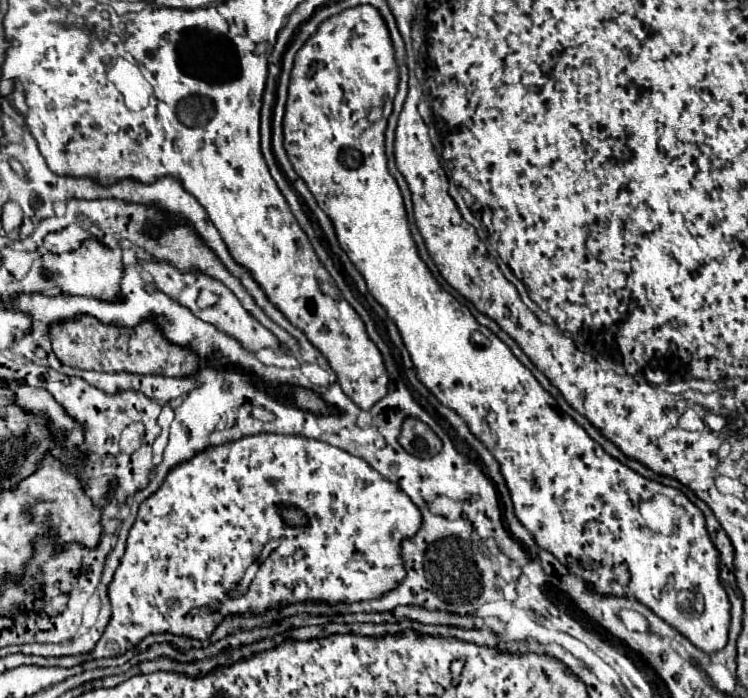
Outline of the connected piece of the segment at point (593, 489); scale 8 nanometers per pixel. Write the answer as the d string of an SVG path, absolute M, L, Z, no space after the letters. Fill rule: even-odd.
M372 5L346 9L326 19L314 37L310 37L298 51L290 77L284 115L284 147L294 171L304 179L320 209L332 219L340 247L366 279L372 297L396 323L414 361L418 379L438 397L442 405L454 409L468 423L470 431L498 459L514 501L516 517L534 535L536 543L550 551L580 579L592 583L598 593L618 597L634 595L668 625L688 637L698 649L706 653L722 649L728 641L730 601L718 579L718 551L708 537L702 511L692 505L682 491L648 481L604 453L604 449L594 443L572 417L562 417L552 395L542 389L532 371L526 369L502 341L492 341L488 349L478 351L470 343L470 337L474 331L480 331L480 325L470 315L466 305L460 305L450 293L442 291L426 263L420 259L408 229L402 193L386 165L384 131L388 119L382 117L378 123L366 121L370 107L382 107L384 97L394 99L396 87L398 67L394 61L390 33L384 19ZM654 495L666 495L676 505L684 507L684 517L678 519L678 531L670 537L650 531L638 511L640 503ZM622 563L626 563L630 573L628 585L622 585L614 575L614 567ZM682 589L696 591L704 597L704 613L700 617L684 617L680 613L676 595Z

